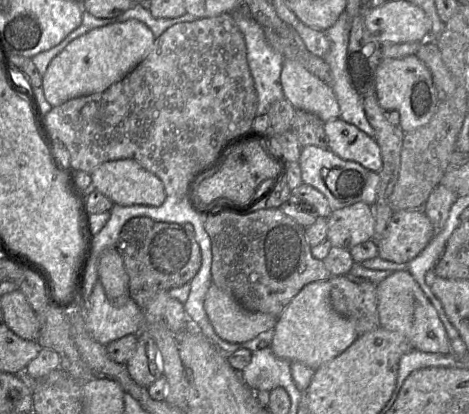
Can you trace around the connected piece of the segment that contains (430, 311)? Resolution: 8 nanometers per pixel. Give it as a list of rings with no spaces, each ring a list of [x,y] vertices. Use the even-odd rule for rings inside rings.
[[[406,269],[392,272],[377,284],[376,288],[380,327],[403,335],[412,348],[421,352],[439,354],[452,352],[450,339],[436,309]]]

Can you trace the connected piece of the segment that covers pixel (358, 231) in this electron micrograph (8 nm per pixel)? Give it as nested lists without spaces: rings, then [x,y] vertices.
[[[355,202],[332,210],[327,217],[327,239],[332,246],[350,250],[352,247],[374,238],[372,205]]]

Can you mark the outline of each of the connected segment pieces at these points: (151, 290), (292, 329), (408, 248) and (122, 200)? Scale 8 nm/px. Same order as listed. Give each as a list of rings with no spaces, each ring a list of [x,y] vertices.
[[[149,217],[128,220],[120,232],[116,249],[129,277],[129,296],[143,310],[160,291],[191,282],[201,266],[201,250],[191,224],[157,222]]]
[[[329,280],[304,286],[278,317],[274,330],[271,344],[274,356],[301,362],[313,370],[340,355],[359,336],[353,324],[334,310]]]
[[[421,209],[393,212],[384,234],[377,240],[378,257],[407,264],[435,234],[432,223]]]
[[[133,159],[102,163],[91,172],[94,188],[114,204],[160,206],[166,194],[161,180]]]

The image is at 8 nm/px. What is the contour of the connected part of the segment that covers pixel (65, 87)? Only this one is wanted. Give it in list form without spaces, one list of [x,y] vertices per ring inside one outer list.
[[[130,19],[92,29],[71,41],[48,65],[42,78],[45,98],[51,106],[102,92],[125,78],[150,52],[155,37],[141,21]]]

